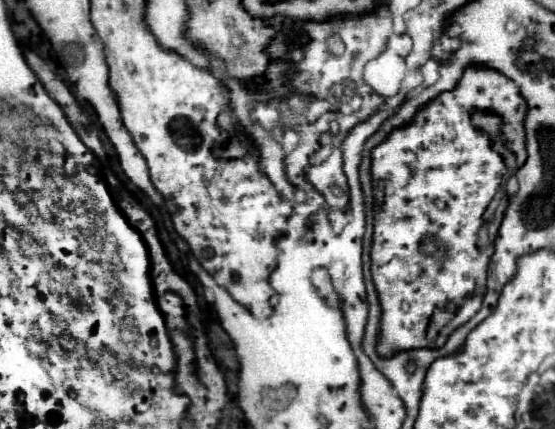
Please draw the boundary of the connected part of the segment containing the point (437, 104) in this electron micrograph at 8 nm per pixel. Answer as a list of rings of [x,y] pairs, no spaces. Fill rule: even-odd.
[[[467,67],[465,69],[465,73],[463,73],[463,77],[461,77],[461,81],[459,81],[459,85],[453,89],[453,91],[447,91],[447,93],[441,93],[439,97],[435,97],[427,107],[423,107],[417,115],[415,115],[415,119],[413,119],[413,123],[409,125],[409,127],[403,127],[401,131],[393,131],[379,147],[375,147],[373,149],[373,161],[371,161],[371,175],[373,175],[373,195],[375,195],[375,207],[377,207],[377,213],[379,215],[375,215],[375,235],[373,235],[373,249],[371,249],[371,273],[373,273],[373,281],[375,281],[375,287],[377,287],[377,293],[379,293],[379,299],[381,299],[381,309],[383,309],[383,317],[381,317],[381,343],[377,345],[377,347],[381,347],[381,355],[393,355],[393,351],[409,351],[409,349],[419,349],[419,347],[443,347],[445,345],[445,341],[447,341],[447,337],[457,329],[457,327],[461,327],[463,323],[467,323],[481,308],[482,300],[486,292],[486,281],[487,281],[487,272],[489,261],[494,253],[494,239],[495,233],[497,233],[497,229],[499,229],[499,223],[497,221],[501,221],[501,215],[493,215],[491,217],[491,229],[489,229],[489,247],[487,249],[479,249],[477,247],[477,233],[479,233],[479,227],[485,223],[485,211],[487,211],[487,207],[489,207],[489,203],[493,201],[493,197],[495,197],[495,193],[499,191],[499,187],[501,187],[501,177],[505,175],[505,163],[503,163],[503,159],[501,159],[501,155],[497,155],[493,149],[491,149],[491,145],[489,145],[489,139],[487,139],[487,135],[485,133],[481,133],[481,131],[477,131],[477,129],[473,129],[473,125],[471,125],[471,111],[473,109],[485,109],[485,111],[489,111],[489,113],[497,113],[499,117],[503,117],[503,135],[507,133],[507,143],[509,143],[509,149],[511,149],[511,153],[517,157],[517,161],[525,161],[525,157],[527,157],[527,153],[525,153],[525,131],[523,131],[523,119],[525,119],[525,113],[527,113],[527,105],[525,105],[525,99],[521,97],[521,93],[519,93],[519,87],[511,81],[511,79],[507,79],[505,75],[501,75],[499,71],[493,71],[493,69],[485,69],[485,67]],[[435,247],[439,247],[439,251],[443,253],[443,259],[439,259],[437,257],[437,251],[435,251]],[[445,307],[453,307],[453,309],[449,309],[453,315],[451,315],[451,321],[447,323],[447,325],[443,325],[441,329],[439,329],[439,333],[437,333],[437,337],[431,337],[431,335],[427,335],[427,331],[429,331],[429,325],[431,325],[431,319],[433,319],[433,313],[435,313],[435,309],[445,309]]]

